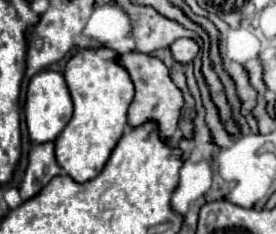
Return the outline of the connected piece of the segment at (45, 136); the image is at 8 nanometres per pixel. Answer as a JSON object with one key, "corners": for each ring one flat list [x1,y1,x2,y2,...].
{"corners":[[57,71,37,73,27,87,27,101,25,101,25,121,31,141,33,143,55,141,55,137,63,131,63,125,67,125,67,121,71,119,71,113,73,113,71,95,63,75]]}

